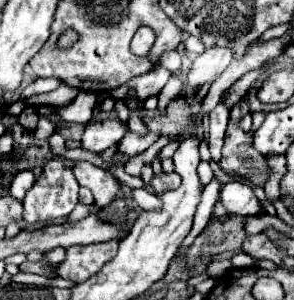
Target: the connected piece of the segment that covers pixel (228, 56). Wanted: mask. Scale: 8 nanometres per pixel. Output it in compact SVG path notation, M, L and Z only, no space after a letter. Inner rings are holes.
M211 47L205 53L201 53L195 61L193 67L189 71L189 87L191 89L199 89L203 83L207 81L215 81L219 73L223 73L223 69L231 63L233 59L233 51L231 47Z

